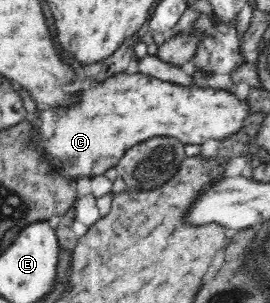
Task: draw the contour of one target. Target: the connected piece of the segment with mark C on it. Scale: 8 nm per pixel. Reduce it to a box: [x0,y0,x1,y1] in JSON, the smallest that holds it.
[27,70,248,182]

